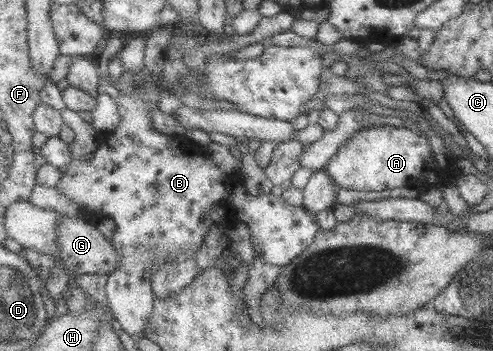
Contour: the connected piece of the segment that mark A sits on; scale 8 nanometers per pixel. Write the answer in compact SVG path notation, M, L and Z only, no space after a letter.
M383 125L357 131L349 137L347 143L341 145L325 171L336 181L341 188L356 189L359 191L385 191L395 187L412 187L419 192L431 187L440 189L443 181L449 183L458 178L465 168L461 160L453 158L453 165L443 168L437 165L435 155L429 139L425 133L411 131L402 127Z

